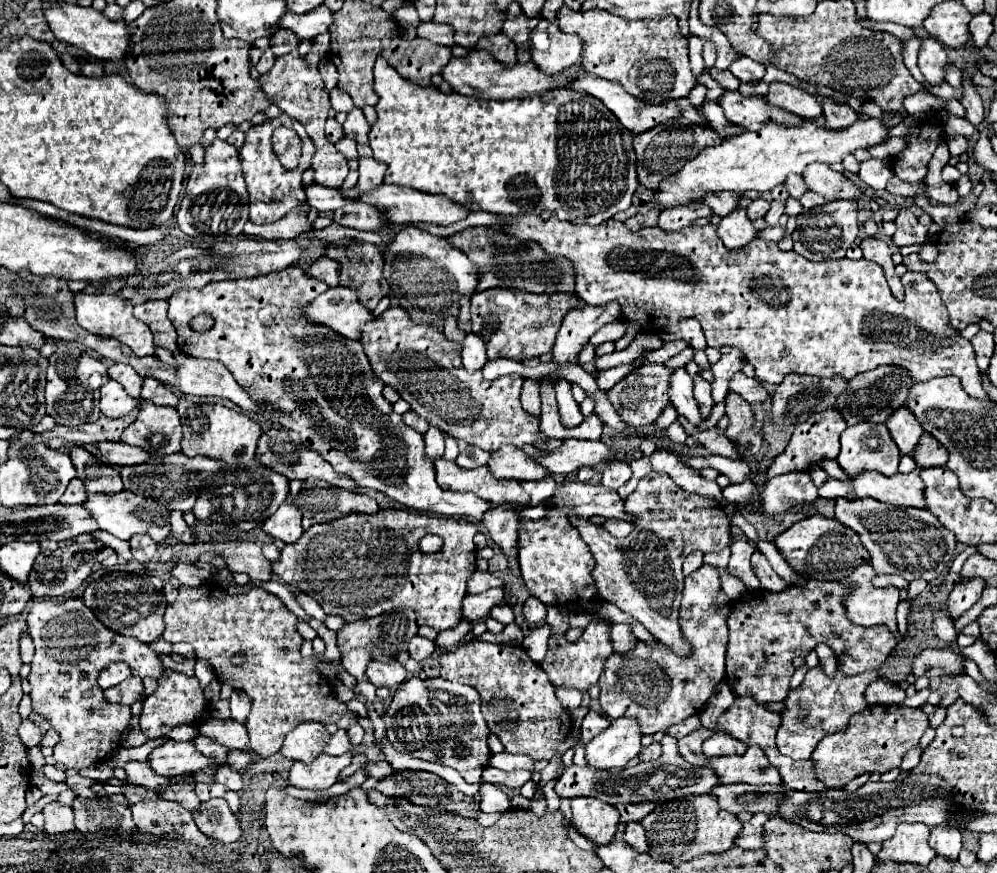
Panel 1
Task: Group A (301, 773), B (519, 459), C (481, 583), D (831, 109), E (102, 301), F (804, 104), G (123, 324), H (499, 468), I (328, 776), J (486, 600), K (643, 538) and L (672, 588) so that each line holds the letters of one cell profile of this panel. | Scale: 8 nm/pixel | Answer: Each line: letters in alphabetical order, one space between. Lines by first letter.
A I
B H
C
D
E G
F
J
K L

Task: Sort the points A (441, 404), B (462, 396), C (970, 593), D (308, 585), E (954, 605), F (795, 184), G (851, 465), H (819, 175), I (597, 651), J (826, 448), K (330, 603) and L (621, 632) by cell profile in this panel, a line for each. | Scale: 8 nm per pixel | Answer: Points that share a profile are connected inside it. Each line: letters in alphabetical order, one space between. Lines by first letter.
A B
C E
D K
F
G
H
I
J
L

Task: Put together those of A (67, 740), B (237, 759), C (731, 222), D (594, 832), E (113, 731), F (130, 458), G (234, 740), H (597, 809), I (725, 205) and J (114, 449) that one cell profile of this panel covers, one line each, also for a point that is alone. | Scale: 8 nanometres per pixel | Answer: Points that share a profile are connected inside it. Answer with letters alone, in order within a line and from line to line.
A E
B
C
D H
F J
G
I

